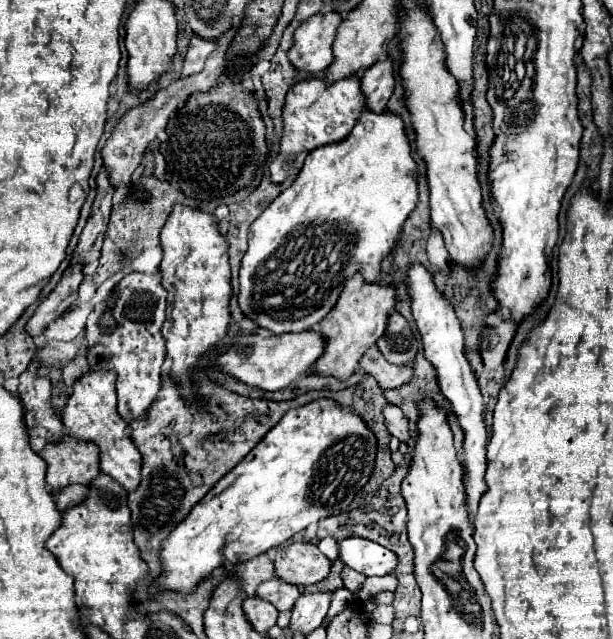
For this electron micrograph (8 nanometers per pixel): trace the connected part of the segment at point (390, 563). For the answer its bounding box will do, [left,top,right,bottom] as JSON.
[339,538,399,576]

